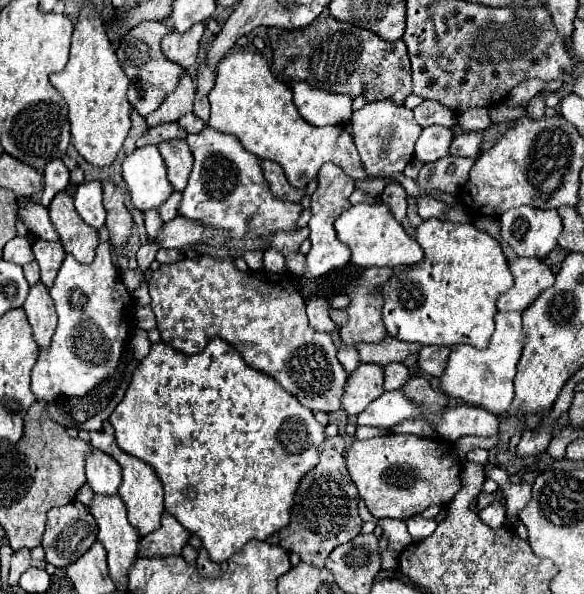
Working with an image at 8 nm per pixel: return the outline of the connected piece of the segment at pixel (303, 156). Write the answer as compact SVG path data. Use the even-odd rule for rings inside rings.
M233 52L219 62L217 80L209 92L209 102L209 126L219 132L233 134L243 148L257 158L277 162L295 188L305 188L311 180L315 180L325 162L341 166L353 180L367 178L359 152L353 148L351 134L341 126L311 128L311 124L299 116L293 104L291 88L271 72L267 60L257 52Z

